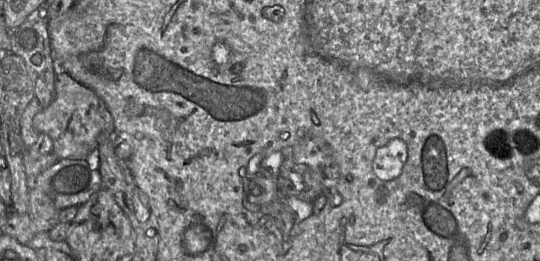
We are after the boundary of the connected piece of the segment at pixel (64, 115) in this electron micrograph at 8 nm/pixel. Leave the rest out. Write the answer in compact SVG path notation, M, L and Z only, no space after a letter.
M65 72L57 73L55 97L47 107L41 108L35 114L32 125L38 133L51 138L52 153L58 159L92 159L96 154L100 136L114 133L113 117L103 100Z

